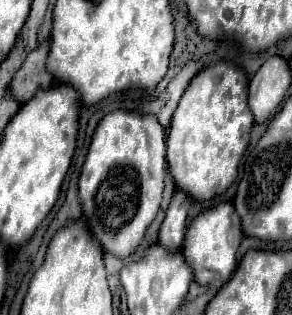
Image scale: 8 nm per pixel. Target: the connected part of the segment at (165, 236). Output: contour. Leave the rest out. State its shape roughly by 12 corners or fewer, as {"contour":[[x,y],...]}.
{"contour":[[174,193],[160,227],[160,245],[182,249],[190,195]]}

